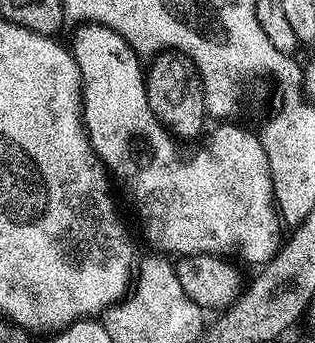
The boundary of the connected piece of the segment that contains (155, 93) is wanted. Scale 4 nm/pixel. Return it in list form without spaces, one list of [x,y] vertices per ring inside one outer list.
[[[162,52],[155,56],[151,63],[151,67],[147,68],[145,80],[146,96],[148,97],[148,105],[152,109],[152,113],[175,140],[196,138],[202,131],[202,122],[207,122],[208,119],[201,79],[198,77],[197,70],[185,56],[175,52]]]

